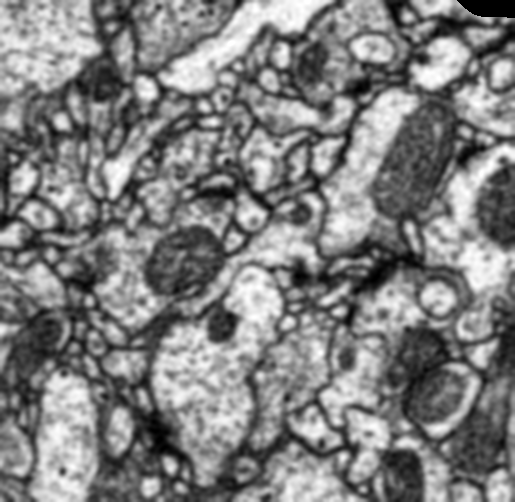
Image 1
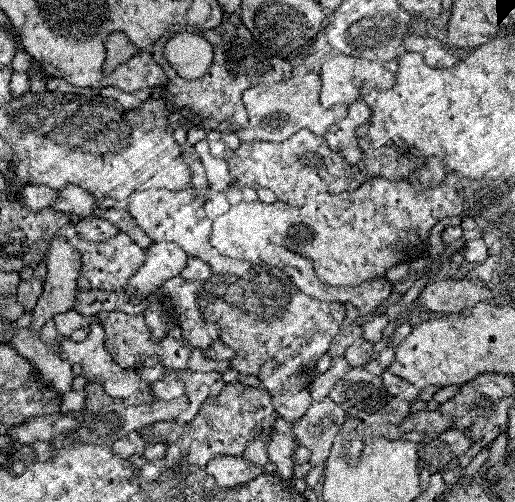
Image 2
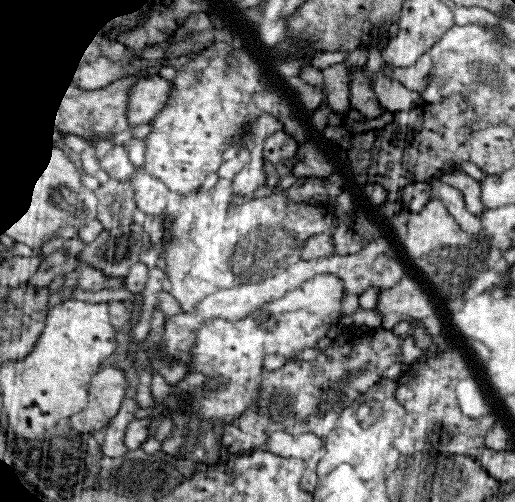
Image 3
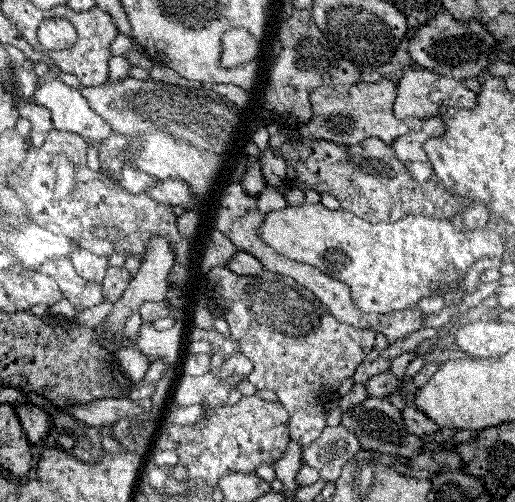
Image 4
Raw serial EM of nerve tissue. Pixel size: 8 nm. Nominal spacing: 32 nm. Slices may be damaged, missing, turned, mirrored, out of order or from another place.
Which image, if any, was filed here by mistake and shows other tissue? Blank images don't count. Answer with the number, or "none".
none

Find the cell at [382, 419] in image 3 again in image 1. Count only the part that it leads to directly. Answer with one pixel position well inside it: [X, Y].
[356, 364]

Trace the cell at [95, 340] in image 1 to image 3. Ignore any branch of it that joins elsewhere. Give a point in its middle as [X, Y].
[135, 282]

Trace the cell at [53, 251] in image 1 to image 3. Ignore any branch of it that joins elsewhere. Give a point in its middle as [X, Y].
[135, 149]

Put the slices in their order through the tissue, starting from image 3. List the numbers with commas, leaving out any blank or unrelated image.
3, 4, 2, 1

